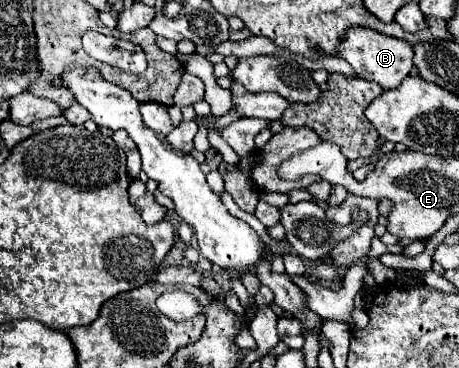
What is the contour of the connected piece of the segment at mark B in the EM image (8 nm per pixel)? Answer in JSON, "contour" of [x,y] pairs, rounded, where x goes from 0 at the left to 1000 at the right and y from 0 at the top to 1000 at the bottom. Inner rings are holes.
{"contour":[[[765,76],[752,92],[752,109],[734,130],[734,152],[752,158],[769,190],[778,196],[782,212],[821,223],[834,245],[856,245],[869,239],[878,212],[891,207],[900,185],[900,130],[882,109],[847,103],[839,92],[813,87],[804,76]]]}

